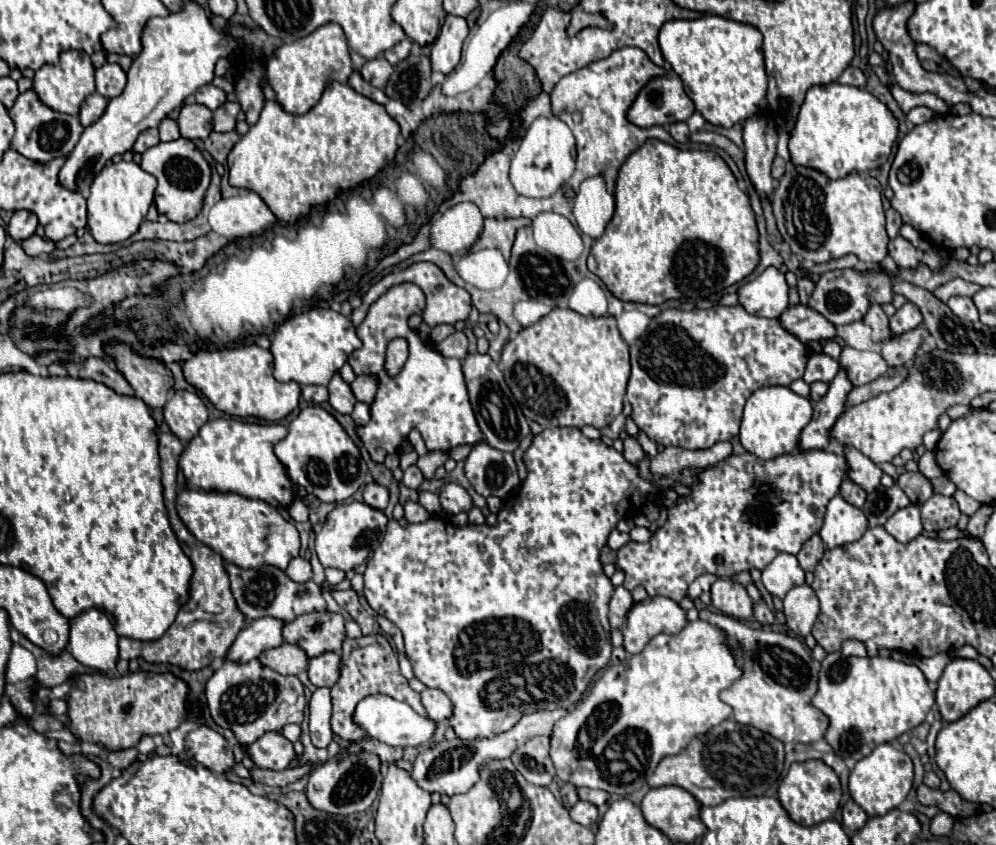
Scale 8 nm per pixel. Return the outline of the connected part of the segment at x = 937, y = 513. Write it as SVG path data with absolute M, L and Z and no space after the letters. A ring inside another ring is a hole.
M934 494L920 508L922 508L922 524L924 524L924 530L928 532L940 532L940 530L952 528L960 520L958 502L942 494Z

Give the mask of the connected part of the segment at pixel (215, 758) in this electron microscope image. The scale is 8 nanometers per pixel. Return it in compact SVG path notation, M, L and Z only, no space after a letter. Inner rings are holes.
M200 726L190 732L184 740L184 750L202 766L218 774L224 774L234 766L234 754L230 744L222 734L208 726Z

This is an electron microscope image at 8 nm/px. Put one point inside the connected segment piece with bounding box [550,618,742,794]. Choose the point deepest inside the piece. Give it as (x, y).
(651, 705)

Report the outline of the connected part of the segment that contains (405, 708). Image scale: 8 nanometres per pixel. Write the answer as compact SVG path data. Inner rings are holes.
M382 694L366 696L366 700L358 702L358 708L354 710L354 724L358 724L366 732L366 736L370 736L372 740L380 740L388 746L402 746L402 748L428 744L436 728L434 720L418 716L406 702L398 702Z

